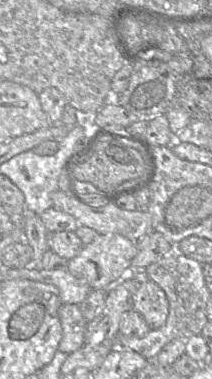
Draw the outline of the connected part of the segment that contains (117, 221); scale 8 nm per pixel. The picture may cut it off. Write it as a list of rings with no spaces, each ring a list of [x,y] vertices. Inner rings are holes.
[[[57,190],[51,193],[52,207],[73,216],[80,226],[94,229],[99,234],[115,233],[133,241],[153,232],[151,215],[146,209],[127,211],[120,209],[115,203],[95,206],[80,201],[68,192]]]

